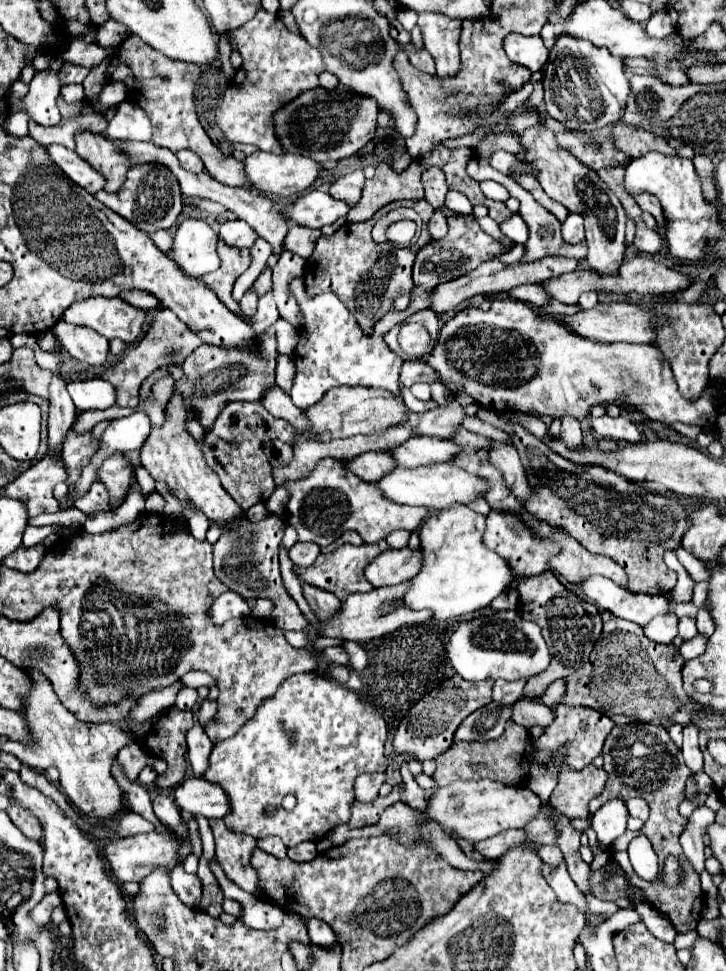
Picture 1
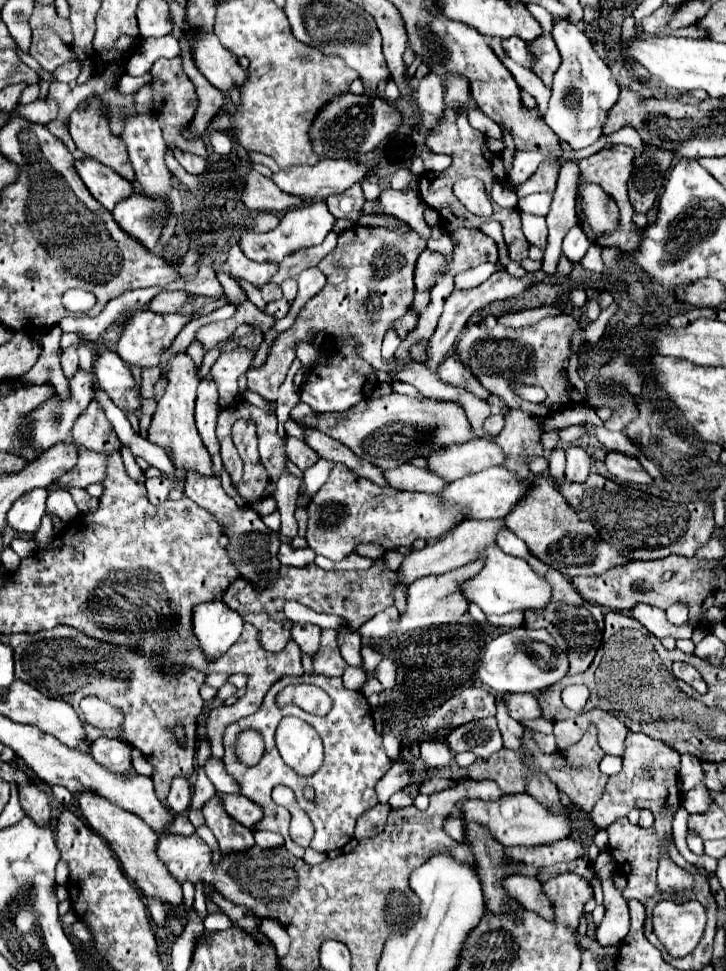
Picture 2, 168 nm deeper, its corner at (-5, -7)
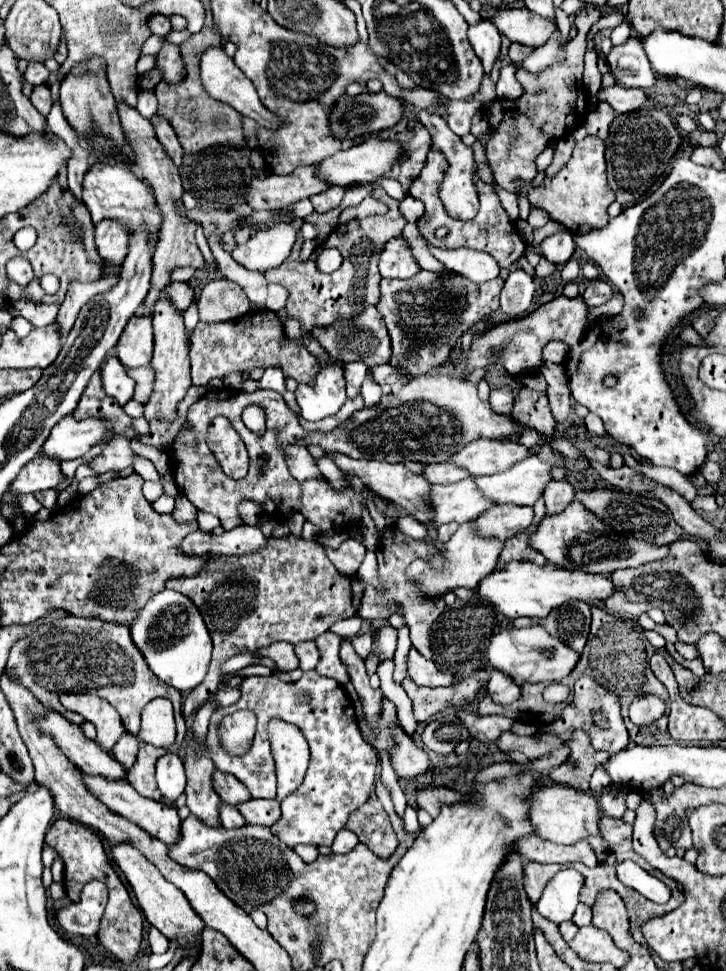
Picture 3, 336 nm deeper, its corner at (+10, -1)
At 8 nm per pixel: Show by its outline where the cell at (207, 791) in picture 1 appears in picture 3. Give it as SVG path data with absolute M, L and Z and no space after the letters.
M249 800L237 808L247 824L261 824L271 828L281 820L281 800Z

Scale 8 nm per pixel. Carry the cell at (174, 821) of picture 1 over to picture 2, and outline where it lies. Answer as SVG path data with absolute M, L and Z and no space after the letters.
M176 778L172 782L172 788L170 788L170 794L166 798L166 804L170 808L170 812L174 814L184 814L190 806L190 782L184 780L184 778Z

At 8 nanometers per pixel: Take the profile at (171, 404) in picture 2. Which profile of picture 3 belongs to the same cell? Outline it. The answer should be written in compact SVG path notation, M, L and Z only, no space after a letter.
M163 296L157 300L153 308L153 330L155 330L155 352L153 352L153 368L157 372L155 376L155 390L145 404L145 418L147 420L173 420L177 412L177 404L183 400L185 392L191 386L189 380L189 344L187 344L187 328L183 324L183 316L177 308L173 308L171 300L165 300Z

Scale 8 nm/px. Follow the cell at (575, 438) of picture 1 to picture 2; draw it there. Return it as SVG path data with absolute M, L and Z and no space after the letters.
M570 446L566 450L566 478L572 482L584 482L590 472L590 456L582 446Z

